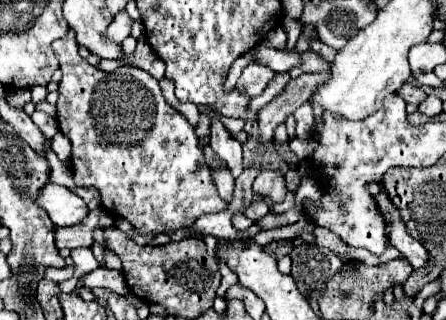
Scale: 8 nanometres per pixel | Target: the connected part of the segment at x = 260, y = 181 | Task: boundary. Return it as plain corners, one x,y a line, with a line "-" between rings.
261,170
253,184
255,194
267,194
273,202
283,202
285,198
285,178
279,170

